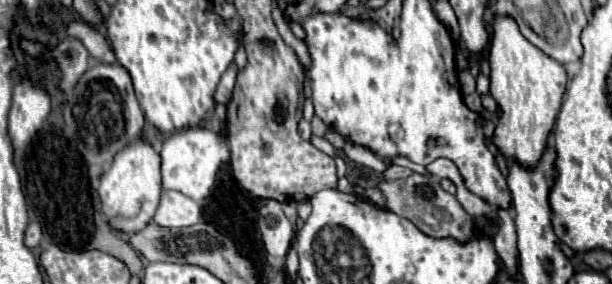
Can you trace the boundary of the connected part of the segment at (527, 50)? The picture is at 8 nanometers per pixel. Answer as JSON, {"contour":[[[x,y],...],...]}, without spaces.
{"contour":[[[495,18],[493,36],[489,48],[491,64],[491,96],[501,108],[493,142],[507,160],[519,160],[525,166],[533,166],[545,150],[547,136],[553,130],[557,112],[561,108],[567,76],[559,62],[543,54],[531,42],[527,42],[513,18]]]}

